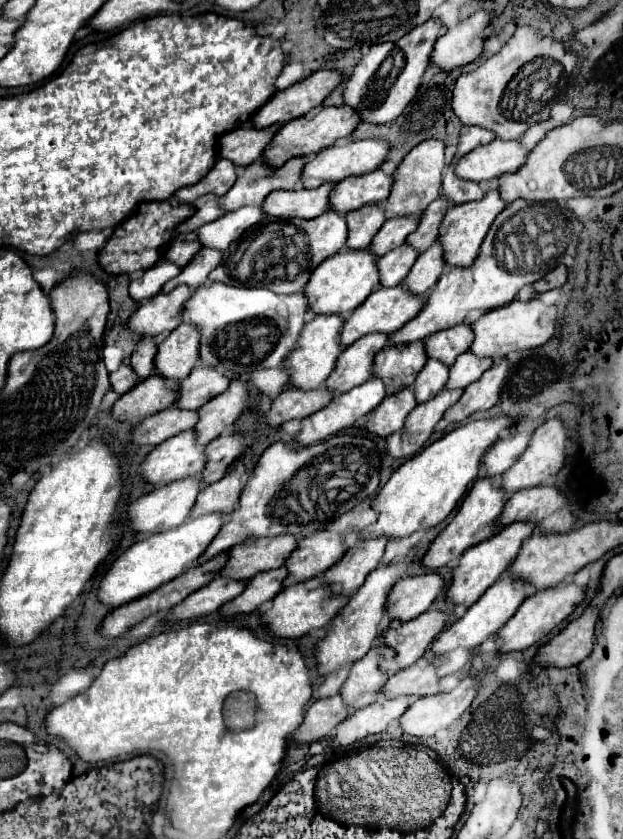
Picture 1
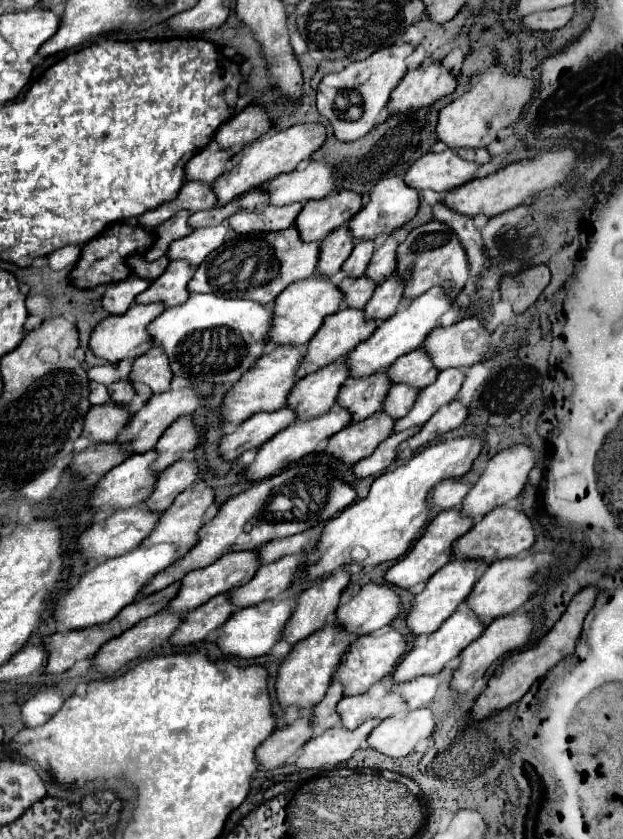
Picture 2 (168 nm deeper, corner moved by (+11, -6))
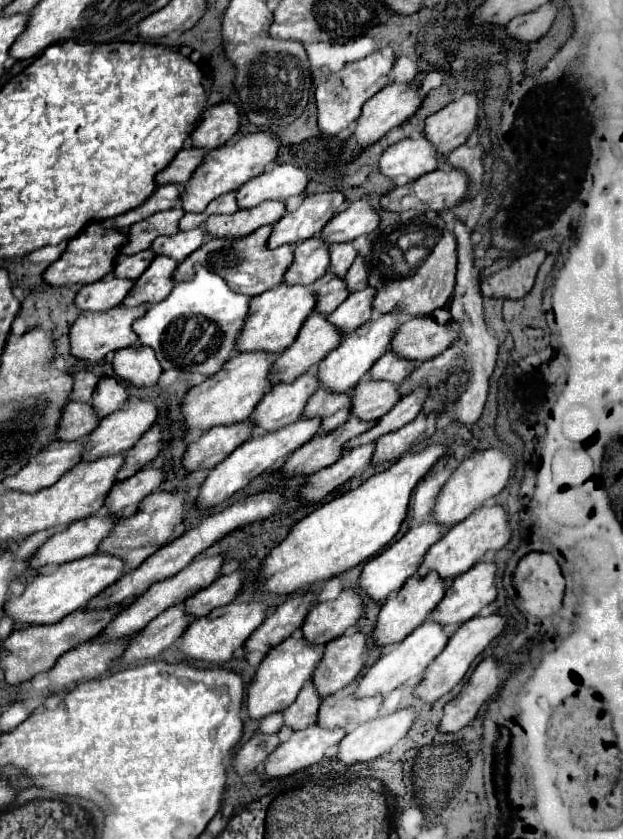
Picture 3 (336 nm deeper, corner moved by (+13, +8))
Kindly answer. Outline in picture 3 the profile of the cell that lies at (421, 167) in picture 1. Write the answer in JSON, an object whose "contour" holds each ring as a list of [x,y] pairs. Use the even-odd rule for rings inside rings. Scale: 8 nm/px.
{"contour":[[[364,197],[358,203],[350,203],[344,211],[334,215],[332,221],[326,223],[326,227],[320,231],[320,237],[328,245],[348,243],[360,235],[372,233],[378,227],[378,223],[380,223],[378,213],[372,211],[368,197]]]}

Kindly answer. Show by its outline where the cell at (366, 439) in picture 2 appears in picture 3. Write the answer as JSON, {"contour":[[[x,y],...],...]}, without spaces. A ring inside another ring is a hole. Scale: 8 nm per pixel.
{"contour":[[[348,417],[344,425],[340,425],[336,431],[328,435],[318,435],[312,437],[306,445],[296,449],[280,467],[280,477],[292,477],[292,475],[312,475],[318,469],[330,467],[334,461],[342,457],[344,443],[350,441],[352,437],[362,435],[374,425],[374,421],[364,423],[356,417]]]}

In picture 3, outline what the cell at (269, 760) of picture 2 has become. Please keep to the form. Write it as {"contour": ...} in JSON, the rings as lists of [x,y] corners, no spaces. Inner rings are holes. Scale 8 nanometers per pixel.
{"contour":[[[254,735],[248,743],[244,743],[236,755],[234,755],[234,763],[232,769],[238,775],[246,775],[252,773],[262,761],[266,761],[266,757],[278,747],[278,737],[266,737],[266,735]]]}

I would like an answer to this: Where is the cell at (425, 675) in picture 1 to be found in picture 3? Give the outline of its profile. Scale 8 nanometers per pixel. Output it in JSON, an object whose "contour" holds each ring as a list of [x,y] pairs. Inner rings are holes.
{"contour":[[[340,695],[340,699],[334,705],[322,703],[322,709],[318,713],[318,725],[326,729],[336,727],[348,727],[348,721],[352,725],[366,723],[378,715],[382,697],[372,699],[354,699],[354,695]]]}

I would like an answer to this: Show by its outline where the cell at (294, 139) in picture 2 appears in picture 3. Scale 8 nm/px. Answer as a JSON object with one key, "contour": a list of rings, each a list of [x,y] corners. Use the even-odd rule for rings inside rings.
{"contour":[[[252,133],[252,135],[242,135],[230,147],[222,145],[222,147],[210,151],[206,155],[206,159],[202,161],[202,165],[192,173],[190,181],[186,183],[180,207],[184,211],[202,211],[216,197],[230,193],[230,189],[236,191],[246,181],[260,175],[262,171],[266,171],[274,163],[274,159],[278,155],[278,147],[280,147],[280,143],[278,143],[276,135],[272,135],[272,133]]]}

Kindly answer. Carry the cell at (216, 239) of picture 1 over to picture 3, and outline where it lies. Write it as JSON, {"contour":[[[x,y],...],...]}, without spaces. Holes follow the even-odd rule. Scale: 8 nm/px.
{"contour":[[[204,227],[192,229],[192,231],[180,231],[174,237],[156,237],[152,241],[152,251],[156,255],[166,255],[172,257],[174,261],[184,261],[190,253],[194,253],[206,239]]]}

